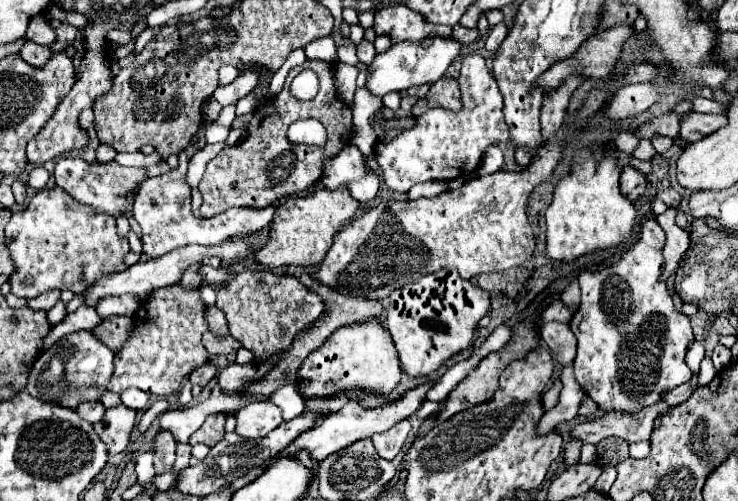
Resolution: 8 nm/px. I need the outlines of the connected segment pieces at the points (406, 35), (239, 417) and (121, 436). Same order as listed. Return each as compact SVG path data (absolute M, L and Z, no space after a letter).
M406 4L398 6L388 6L376 12L374 20L374 30L376 34L390 34L394 42L404 42L404 40L422 40L426 36L434 34L450 34L448 28L434 26L422 18L422 14L408 10Z
M254 400L238 410L236 414L236 432L248 440L264 438L282 422L282 412L272 402Z
M114 406L108 408L104 418L94 424L94 432L102 438L110 456L120 454L128 446L134 422L136 422L136 410L130 410L126 406Z

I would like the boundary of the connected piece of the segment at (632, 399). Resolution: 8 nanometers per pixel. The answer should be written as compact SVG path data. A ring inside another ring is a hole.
M646 218L638 236L630 248L626 248L610 268L582 270L578 276L582 288L582 302L570 320L570 328L578 340L578 354L574 358L574 378L584 392L604 410L636 412L660 400L660 396L692 378L690 368L684 362L690 342L694 342L692 326L686 314L676 312L676 306L668 294L666 282L660 280L664 270L662 246L666 234L656 218Z

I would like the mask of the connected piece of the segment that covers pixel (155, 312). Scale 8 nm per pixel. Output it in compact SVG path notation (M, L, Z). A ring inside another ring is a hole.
M180 284L154 290L134 314L132 336L124 348L116 352L116 368L108 390L120 394L122 390L136 386L158 396L174 394L180 388L180 378L208 362L208 352L200 342L202 332L208 330L208 324L204 322L204 310L206 308L198 290L184 290Z

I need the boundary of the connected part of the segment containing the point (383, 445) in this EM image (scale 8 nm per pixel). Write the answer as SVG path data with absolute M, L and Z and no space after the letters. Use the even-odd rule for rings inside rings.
M402 420L398 422L396 426L392 426L390 430L382 432L382 434L374 434L372 436L372 442L374 442L374 448L378 450L378 454L382 454L382 458L386 460L394 460L406 440L410 432L410 420Z

